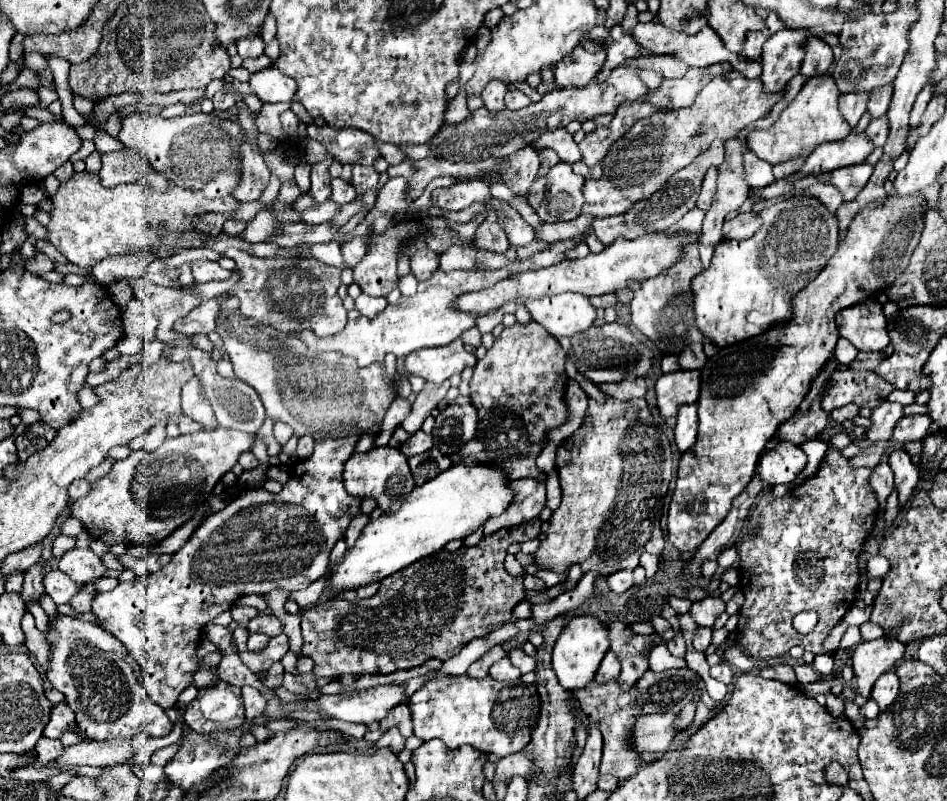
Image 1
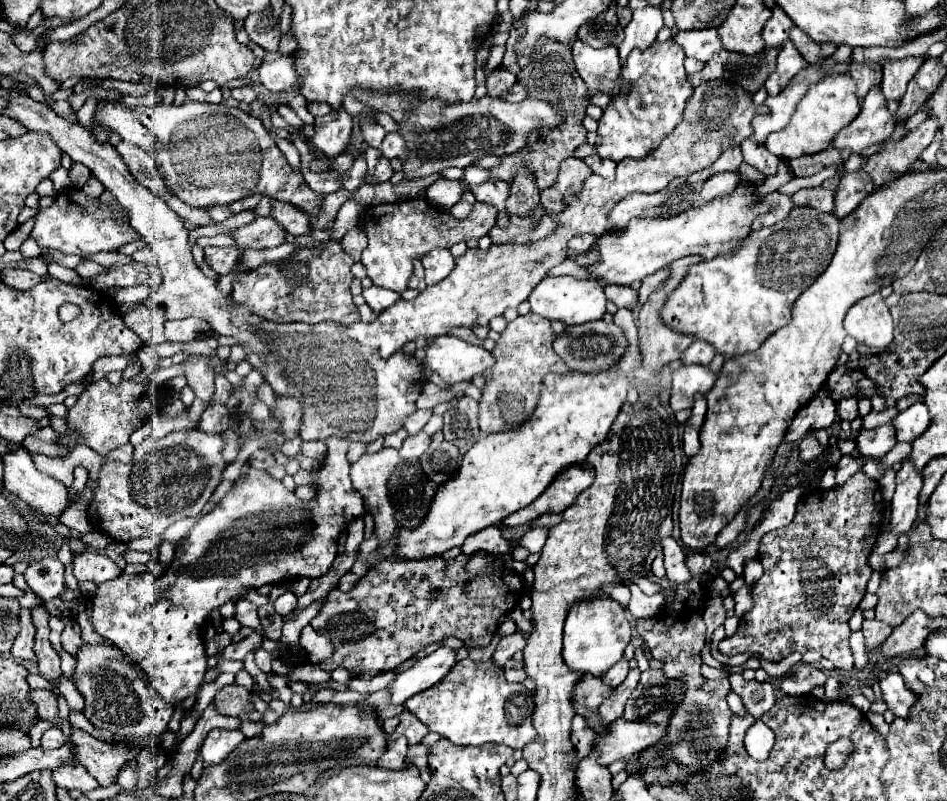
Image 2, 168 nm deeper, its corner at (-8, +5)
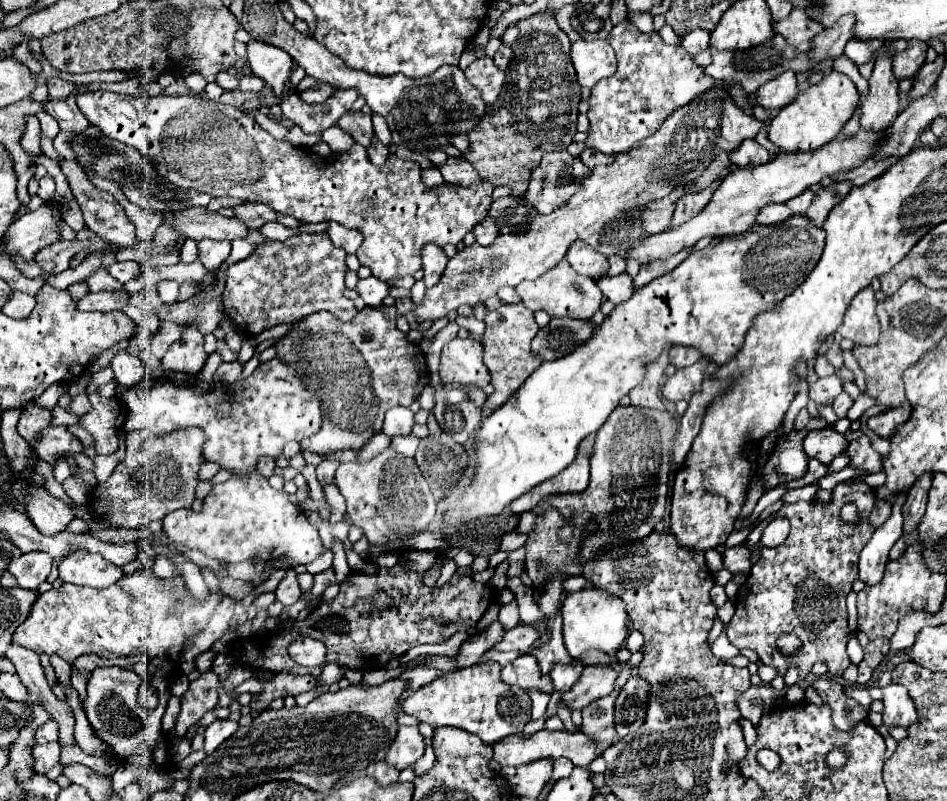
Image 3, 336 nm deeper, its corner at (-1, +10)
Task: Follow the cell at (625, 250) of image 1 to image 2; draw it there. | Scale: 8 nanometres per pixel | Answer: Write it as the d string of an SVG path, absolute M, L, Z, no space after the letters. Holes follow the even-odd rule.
M753 183L751 187L735 187L729 195L719 195L719 199L711 199L701 207L689 207L677 215L637 217L631 219L627 229L607 233L597 239L601 263L589 269L601 279L603 285L631 285L635 279L645 279L685 255L701 255L703 259L711 259L733 251L749 235L753 219L769 209L771 205L757 197L757 185Z

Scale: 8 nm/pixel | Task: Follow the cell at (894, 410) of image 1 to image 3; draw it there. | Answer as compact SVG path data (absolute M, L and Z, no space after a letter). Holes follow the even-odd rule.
M860 436L848 444L848 454L852 458L850 466L866 470L866 472L876 472L882 468L882 458L880 454L872 448L868 436Z

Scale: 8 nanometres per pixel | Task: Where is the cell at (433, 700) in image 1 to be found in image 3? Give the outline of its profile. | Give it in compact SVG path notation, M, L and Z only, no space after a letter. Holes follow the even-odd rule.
M484 662L484 664L474 664L470 668L446 674L444 678L436 678L434 682L422 686L420 690L416 690L410 698L406 698L402 702L402 710L410 716L414 716L418 722L426 722L432 728L440 728L440 726L454 726L454 728L462 728L470 734L476 734L484 744L496 744L512 734L522 732L524 724L530 722L530 698L526 696L526 692L518 686L508 686L500 680L500 664L498 662Z

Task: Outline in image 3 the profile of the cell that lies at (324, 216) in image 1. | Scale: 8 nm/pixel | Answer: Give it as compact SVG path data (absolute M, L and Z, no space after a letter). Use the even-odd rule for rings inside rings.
M244 202L234 210L236 210L236 218L244 220L248 228L262 228L264 224L276 222L278 218L278 214L268 204L260 204L260 202Z

